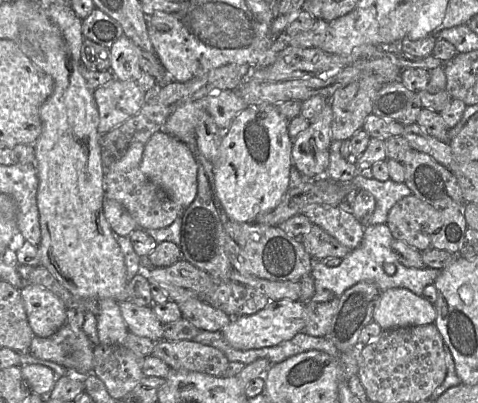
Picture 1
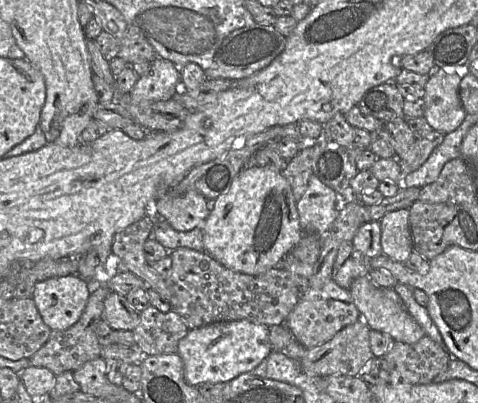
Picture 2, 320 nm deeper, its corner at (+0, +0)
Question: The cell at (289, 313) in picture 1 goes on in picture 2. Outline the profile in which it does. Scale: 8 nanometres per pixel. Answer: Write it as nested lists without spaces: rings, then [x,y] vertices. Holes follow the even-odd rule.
[[[248,320],[217,322],[189,330],[179,341],[178,355],[184,364],[185,381],[194,387],[202,384],[228,383],[243,373],[251,372],[272,352],[269,327]]]

